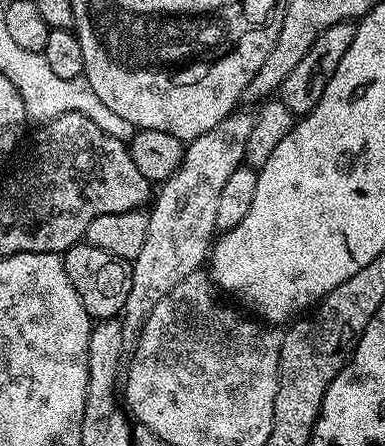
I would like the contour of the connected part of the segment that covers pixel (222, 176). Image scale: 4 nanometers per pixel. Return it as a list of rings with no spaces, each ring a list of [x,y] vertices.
[[[244,110],[233,111],[221,123],[214,125],[214,129],[210,129],[199,135],[198,138],[191,140],[185,146],[184,156],[178,169],[163,183],[159,184],[158,190],[151,200],[150,208],[152,207],[152,211],[147,212],[148,229],[145,244],[142,245],[138,257],[131,262],[131,289],[119,318],[122,325],[123,347],[126,351],[133,350],[136,347],[146,317],[150,315],[157,301],[170,293],[174,286],[178,285],[180,281],[184,281],[190,273],[199,270],[209,258],[218,231],[216,226],[218,196],[222,194],[222,188],[226,186],[230,173],[237,171],[244,163],[246,140],[250,137],[250,129],[254,129],[256,121],[256,116],[252,111]]]

